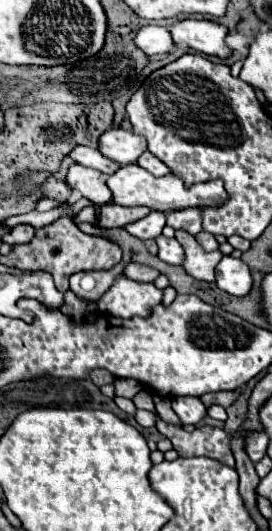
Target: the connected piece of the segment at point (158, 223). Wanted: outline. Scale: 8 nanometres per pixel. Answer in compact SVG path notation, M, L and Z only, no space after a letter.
M151 212L149 216L141 218L139 222L133 222L133 224L127 224L125 230L139 238L139 240L149 240L149 238L157 238L161 236L161 230L165 226L165 214L159 214L159 212Z

